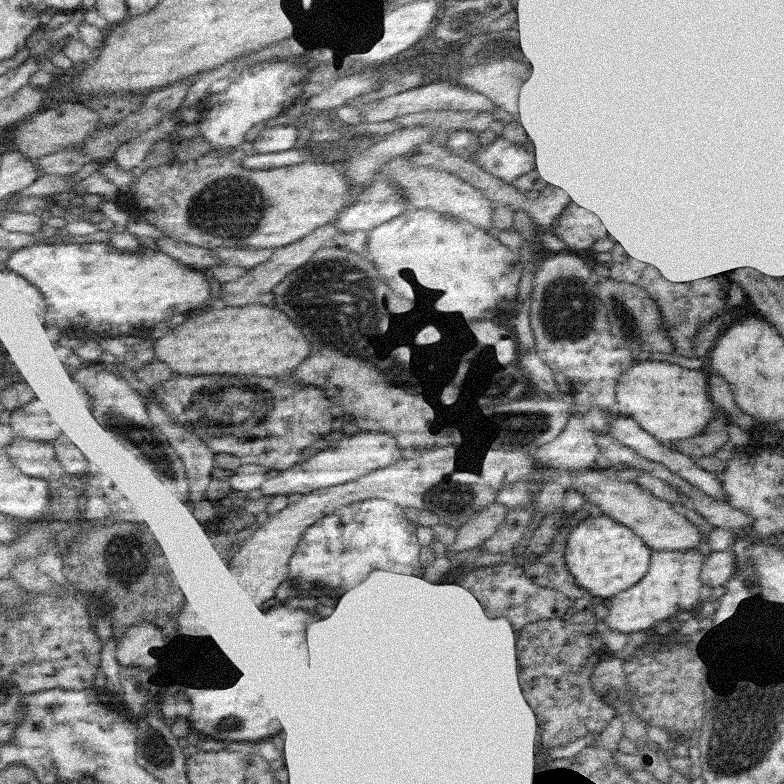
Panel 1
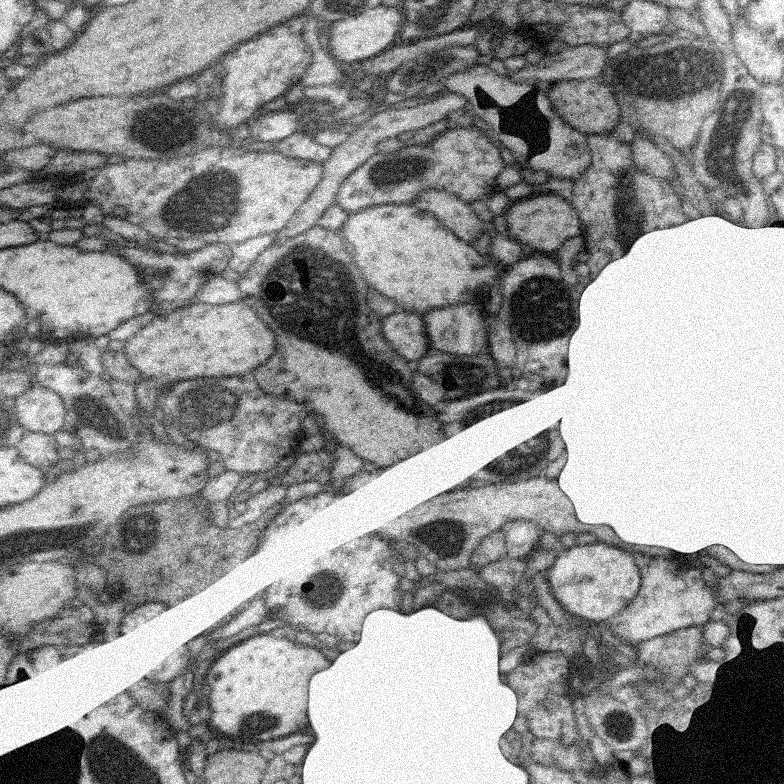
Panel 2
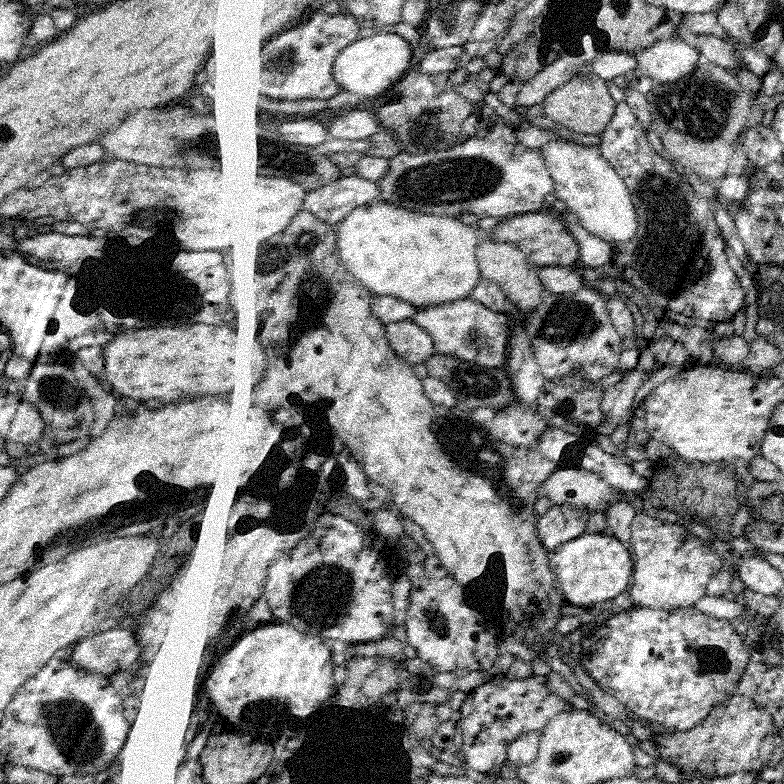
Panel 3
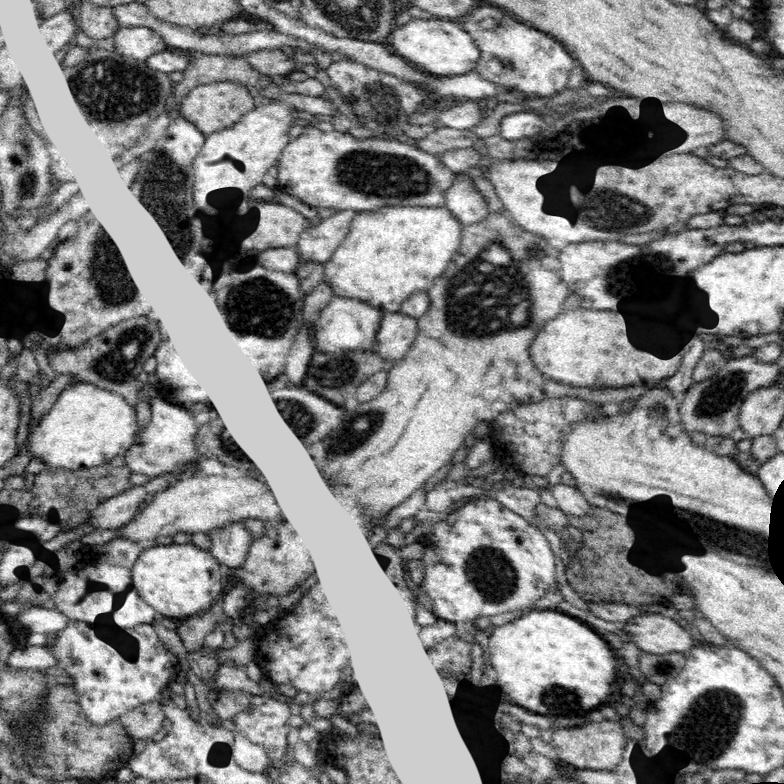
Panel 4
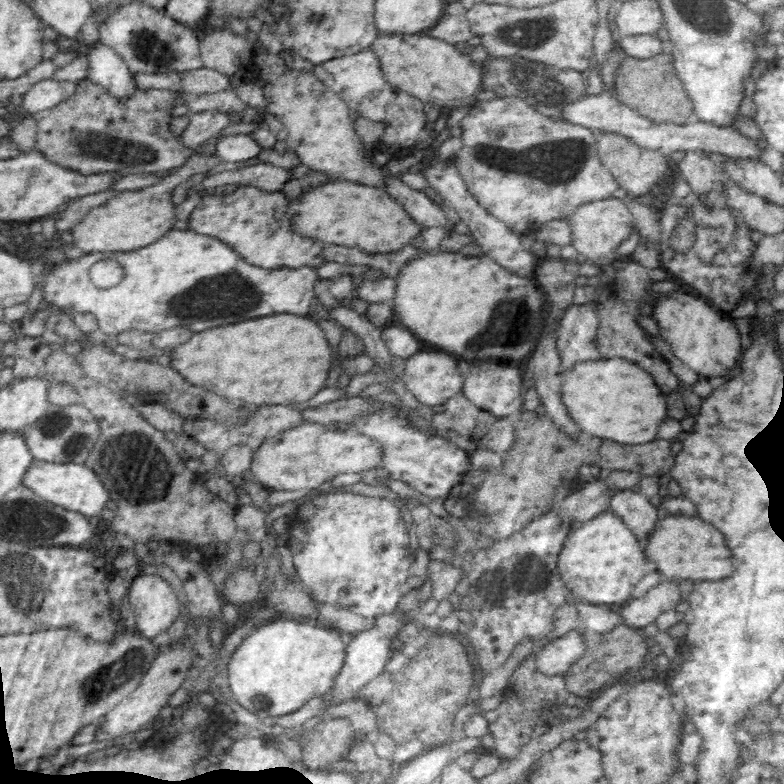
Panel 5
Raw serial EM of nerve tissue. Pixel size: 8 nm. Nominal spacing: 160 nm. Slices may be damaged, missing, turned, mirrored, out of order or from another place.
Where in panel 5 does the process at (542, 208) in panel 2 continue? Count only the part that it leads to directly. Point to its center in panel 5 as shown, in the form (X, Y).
(599, 229)

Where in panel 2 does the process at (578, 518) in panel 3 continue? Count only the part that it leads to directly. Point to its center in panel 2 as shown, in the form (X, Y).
(522, 538)

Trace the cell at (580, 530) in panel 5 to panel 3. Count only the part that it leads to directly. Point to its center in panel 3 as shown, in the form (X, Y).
(596, 568)

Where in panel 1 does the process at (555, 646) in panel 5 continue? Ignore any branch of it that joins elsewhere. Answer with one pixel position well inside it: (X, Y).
(672, 585)

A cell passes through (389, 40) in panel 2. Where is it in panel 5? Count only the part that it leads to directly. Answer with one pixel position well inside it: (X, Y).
(405, 8)

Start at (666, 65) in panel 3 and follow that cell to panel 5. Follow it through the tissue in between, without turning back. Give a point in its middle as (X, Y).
(641, 16)

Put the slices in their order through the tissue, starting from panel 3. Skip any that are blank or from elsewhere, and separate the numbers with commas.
3, 4, 2, 1, 5

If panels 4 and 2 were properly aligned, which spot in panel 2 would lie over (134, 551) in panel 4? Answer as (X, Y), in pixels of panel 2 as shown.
(633, 551)

